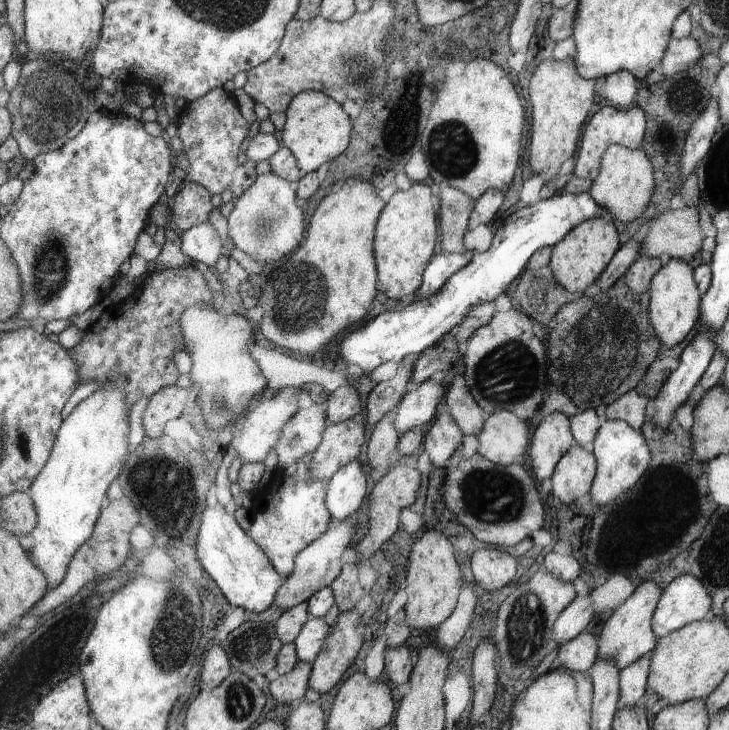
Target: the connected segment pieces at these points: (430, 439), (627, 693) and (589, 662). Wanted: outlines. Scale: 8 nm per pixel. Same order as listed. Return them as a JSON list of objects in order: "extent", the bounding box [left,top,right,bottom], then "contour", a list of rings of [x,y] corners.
[{"extent":[425,400,465,468],"contour":[[[441,400],[435,422],[425,434],[425,452],[429,454],[431,464],[437,468],[447,468],[451,456],[463,446],[463,436],[465,434],[457,424],[457,418],[453,418],[453,406],[449,406],[447,400]]]},{"extent":[619,656,649,708],"contour":[[[649,656],[637,660],[637,664],[629,664],[619,672],[619,708],[635,708],[645,690]]]},{"extent":[557,632,597,674],"contour":[[[581,632],[577,638],[559,648],[557,662],[565,670],[589,674],[595,662],[595,654],[597,654],[597,638],[587,632]]]}]

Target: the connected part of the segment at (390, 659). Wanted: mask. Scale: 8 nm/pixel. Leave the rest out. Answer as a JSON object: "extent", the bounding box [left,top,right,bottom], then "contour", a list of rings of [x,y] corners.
{"extent":[387,646,417,688],"contour":[[[409,646],[387,650],[387,676],[397,688],[411,684],[415,668],[417,668],[417,654]]]}

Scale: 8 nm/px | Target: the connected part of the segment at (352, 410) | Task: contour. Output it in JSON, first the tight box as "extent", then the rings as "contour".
{"extent":[325,386,363,424],"contour":[[[343,386],[329,396],[325,410],[331,424],[341,424],[353,420],[357,414],[363,414],[363,402],[355,386]]]}

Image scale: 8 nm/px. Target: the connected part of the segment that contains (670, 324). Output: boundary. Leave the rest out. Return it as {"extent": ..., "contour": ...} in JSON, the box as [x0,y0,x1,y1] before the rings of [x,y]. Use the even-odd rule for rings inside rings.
{"extent":[647,260,711,350],"contour":[[[667,260],[665,268],[661,268],[657,276],[653,276],[653,288],[649,288],[647,292],[649,326],[653,326],[653,332],[657,334],[657,340],[661,342],[663,350],[673,350],[675,346],[679,346],[679,342],[695,328],[697,318],[701,316],[701,310],[699,310],[701,296],[699,294],[705,296],[705,292],[709,290],[709,284],[711,284],[709,264],[697,266],[691,278],[691,268],[683,260]]]}

